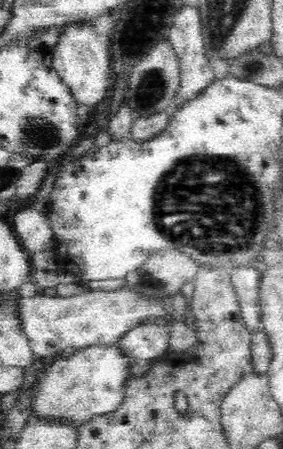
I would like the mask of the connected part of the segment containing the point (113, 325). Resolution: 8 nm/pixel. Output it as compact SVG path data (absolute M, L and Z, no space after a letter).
M124 286L112 291L91 290L90 292L87 289L83 294L70 297L56 296L52 292L46 295L36 294L35 297L18 299L17 305L19 305L17 312L21 324L30 342L35 359L44 359L47 364L50 364L58 359L64 349L70 349L70 347L76 347L76 349L80 350L91 345L118 344L124 333L128 333L130 329L144 324L150 319L155 319L155 317L170 316L172 301L168 297L164 297L164 299L148 299Z

